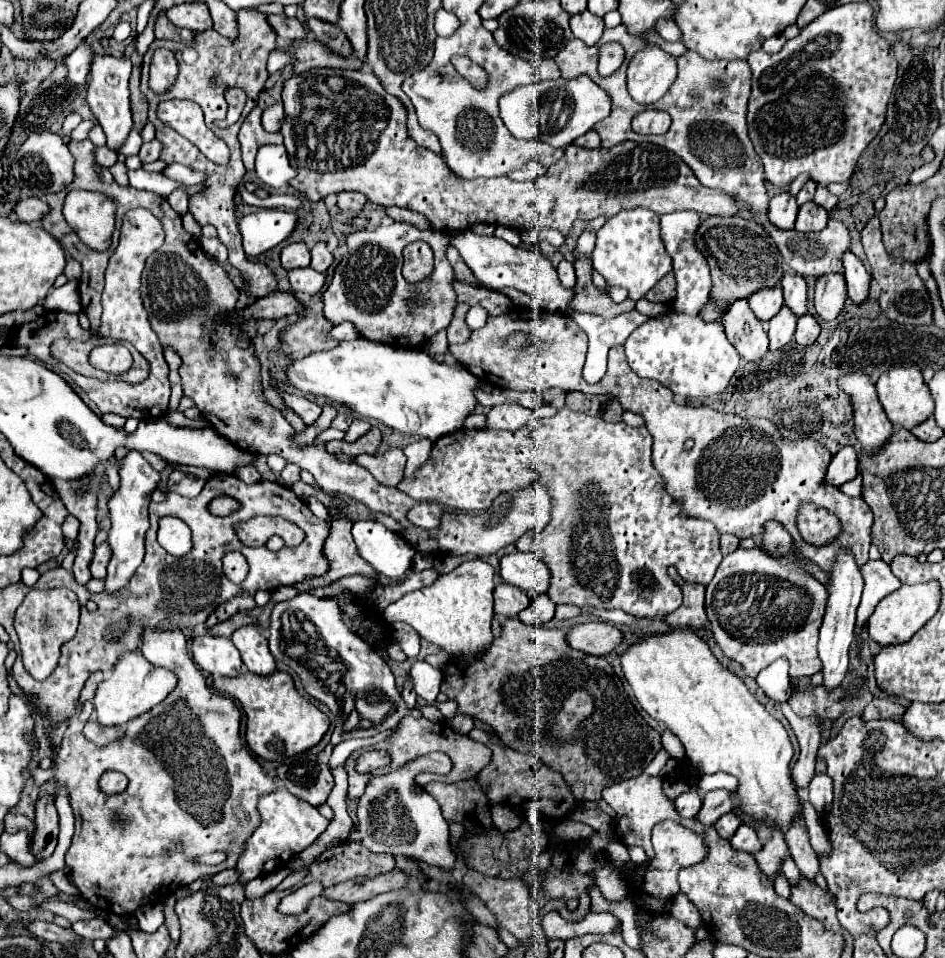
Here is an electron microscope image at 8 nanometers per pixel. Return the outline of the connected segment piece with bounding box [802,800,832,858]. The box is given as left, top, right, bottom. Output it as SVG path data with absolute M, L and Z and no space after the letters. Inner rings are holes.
M802 800L802 810L804 810L804 824L808 828L808 834L810 834L810 844L814 848L814 852L824 858L832 852L832 844L830 844L830 838L822 826L822 822L818 820L818 814L816 810L810 806L808 800Z

